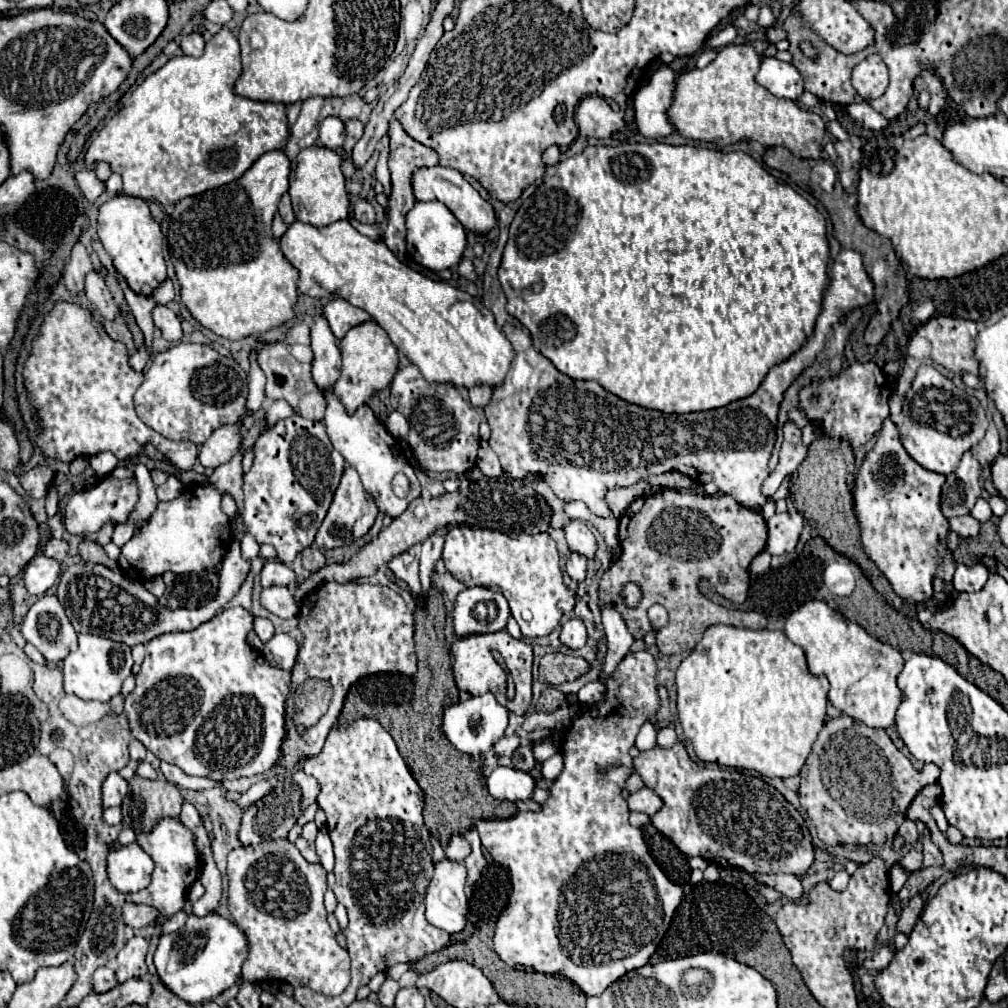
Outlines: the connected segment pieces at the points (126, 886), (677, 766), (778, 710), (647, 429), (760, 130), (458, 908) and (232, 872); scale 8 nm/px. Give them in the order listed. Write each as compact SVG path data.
M128 845L110 851L108 871L110 881L122 893L136 893L150 885L154 861L142 851L140 845Z
M676 743L672 749L654 747L652 751L640 753L634 759L634 771L644 779L646 787L662 799L662 807L652 817L652 825L688 857L698 855L718 867L740 867L750 875L792 873L796 877L802 877L812 865L814 847L810 841L810 833L804 827L802 815L772 785L768 789L766 781L754 775L744 775L740 771L700 767L688 757L682 743Z
M712 625L704 631L694 651L676 669L678 717L684 735L690 739L700 761L714 761L724 767L750 769L766 777L794 777L824 727L829 681L810 675L804 651L784 631L752 631L730 625Z
M842 249L832 263L830 277L832 279L824 295L824 307L816 321L814 337L788 361L772 367L766 379L762 381L762 385L750 397L732 401L728 409L718 407L718 409L686 413L686 415L666 415L660 411L626 403L620 397L608 393L596 381L574 381L566 377L544 355L540 355L534 349L532 339L526 331L506 325L504 335L512 343L516 357L504 379L504 385L494 389L494 399L490 407L484 409L488 425L490 425L488 443L492 451L498 455L504 475L508 475L510 479L524 479L526 475L542 475L546 483L550 485L550 489L554 489L554 493L562 501L584 501L588 509L598 517L612 515L612 511L608 509L604 501L604 495L608 489L632 487L638 481L646 481L650 475L662 475L670 471L680 471L692 477L694 481L698 481L700 477L700 483L712 481L718 485L720 493L732 495L742 507L760 511L768 501L768 497L762 495L762 483L770 475L768 459L776 443L778 409L780 409L786 389L804 369L808 369L814 363L818 353L822 353L826 335L830 333L832 325L840 323L840 319L846 317L852 309L864 307L874 299L874 287L862 267L862 255L858 251Z
M726 45L704 69L692 69L678 77L678 95L670 107L676 131L692 141L732 145L736 141L758 141L766 147L786 147L794 157L820 159L826 125L820 115L800 109L790 99L778 99L754 81L760 57L750 45Z
M452 861L436 863L434 877L426 891L426 919L430 925L446 931L460 933L466 925L468 899L464 893L466 867Z
M272 839L258 845L236 847L228 853L228 909L232 919L246 931L250 939L250 955L242 967L244 981L284 981L292 987L308 985L324 995L340 995L350 983L350 957L336 941L334 931L326 923L324 893L326 869L320 863L308 863L288 839Z

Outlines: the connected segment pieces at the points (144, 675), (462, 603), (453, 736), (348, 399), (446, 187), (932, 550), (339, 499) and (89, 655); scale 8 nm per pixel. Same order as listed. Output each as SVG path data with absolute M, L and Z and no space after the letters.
M230 607L192 631L164 633L146 643L146 657L134 691L126 695L124 713L132 735L160 761L178 765L188 775L224 781L266 773L282 757L290 671L272 667L260 651L246 643L252 619L244 607Z
M470 587L456 597L454 633L458 637L472 633L494 633L506 629L510 617L508 601L502 593Z
M490 693L480 697L462 697L462 701L444 711L444 723L442 723L444 735L450 739L450 743L458 751L468 753L472 757L490 751L494 743L504 735L506 727L508 727L508 709L502 707Z
M366 321L352 327L342 339L340 351L342 351L342 375L334 385L334 393L338 395L338 399L342 399L342 403L346 403L348 411L354 411L362 403L366 403L376 391L390 385L400 363L398 351L392 345L388 333L376 321Z
M442 165L420 167L412 175L412 191L414 191L414 197L418 201L430 201L430 199L442 201L468 231L488 233L496 225L496 217L494 217L492 205L488 201L484 201L478 195L478 191L462 177L462 173L456 171L456 169L452 169L452 167L442 167Z
M890 417L882 423L874 447L854 477L852 497L862 547L886 575L892 589L908 601L928 601L934 593L932 579L942 561L944 537L950 533L950 523L940 509L940 489L944 481L944 475L924 469L906 453L900 431Z
M346 465L346 471L344 471L342 481L340 481L336 493L334 493L328 515L326 515L326 519L322 521L322 525L316 533L316 545L324 547L324 549L346 547L352 541L356 541L356 539L360 539L368 533L368 529L372 527L376 515L378 515L378 507L374 507L374 501L364 493L364 487L358 479L358 473L354 471L354 467Z
M80 633L78 635L78 649L72 651L62 661L62 673L64 673L64 691L72 693L80 699L94 699L108 703L114 695L120 693L124 679L130 675L134 661L130 655L130 647L124 643L116 643L106 637Z

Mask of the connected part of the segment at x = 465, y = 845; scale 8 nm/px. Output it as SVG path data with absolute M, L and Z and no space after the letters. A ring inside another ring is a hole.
M461 835L452 837L448 849L446 849L446 857L452 861L460 861L470 854L470 844Z

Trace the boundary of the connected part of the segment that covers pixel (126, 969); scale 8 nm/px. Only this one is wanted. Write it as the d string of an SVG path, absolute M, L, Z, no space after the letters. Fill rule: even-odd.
M140 935L126 941L126 945L118 951L118 971L116 979L118 983L124 983L132 977L144 977L148 973L146 967L146 953L148 953L148 941Z

